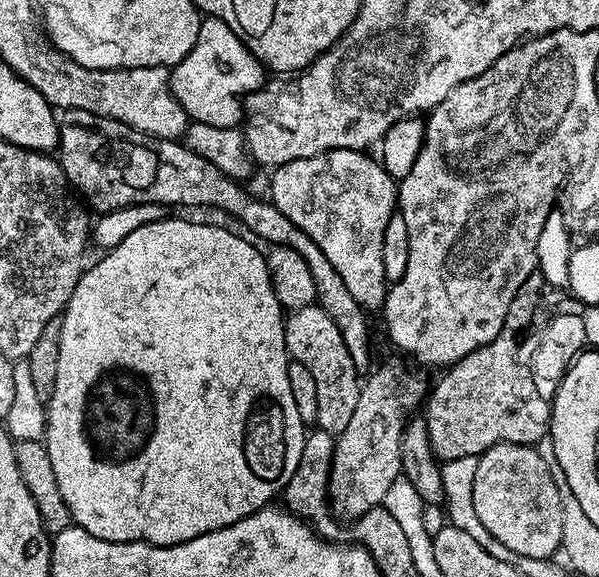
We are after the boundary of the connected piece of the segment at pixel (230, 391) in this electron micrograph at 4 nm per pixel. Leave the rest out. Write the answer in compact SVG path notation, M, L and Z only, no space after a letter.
M151 220L143 222L139 229L133 230L131 234L116 248L111 249L104 255L104 260L96 268L88 267L79 281L75 284L75 289L71 295L71 300L61 313L63 325L61 326L61 354L57 362L57 382L53 386L53 394L50 400L46 401L47 409L47 435L45 443L49 452L49 462L52 463L53 475L57 478L57 486L61 490L61 498L65 500L65 506L71 511L71 519L76 525L89 534L93 534L102 540L117 542L118 544L133 544L142 542L144 544L184 544L201 534L209 534L213 530L221 530L249 514L253 514L258 508L266 508L272 503L271 499L276 499L275 484L263 484L257 479L257 474L253 470L247 469L247 464L243 461L245 450L243 449L243 431L247 415L251 409L251 400L259 396L259 392L271 392L283 404L283 416L287 416L287 436L304 436L305 425L301 422L301 414L297 414L297 406L293 402L293 393L289 391L289 378L287 377L287 366L289 355L285 340L285 309L279 304L277 296L274 294L271 285L270 272L267 269L266 255L258 252L250 239L242 240L235 232L230 232L227 228L218 228L215 224L194 224L191 220Z

